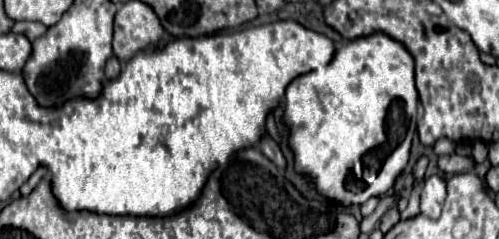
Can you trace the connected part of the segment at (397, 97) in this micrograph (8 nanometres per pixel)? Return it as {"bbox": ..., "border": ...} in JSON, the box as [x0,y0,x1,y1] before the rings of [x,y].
{"bbox":[285,33,417,205],"border":[[[375,33],[349,41],[335,51],[329,65],[297,77],[285,91],[285,123],[291,127],[289,145],[295,151],[295,169],[307,173],[317,191],[343,205],[361,205],[369,197],[387,193],[409,161],[409,149],[417,123],[417,89],[413,57],[387,37]]]}

